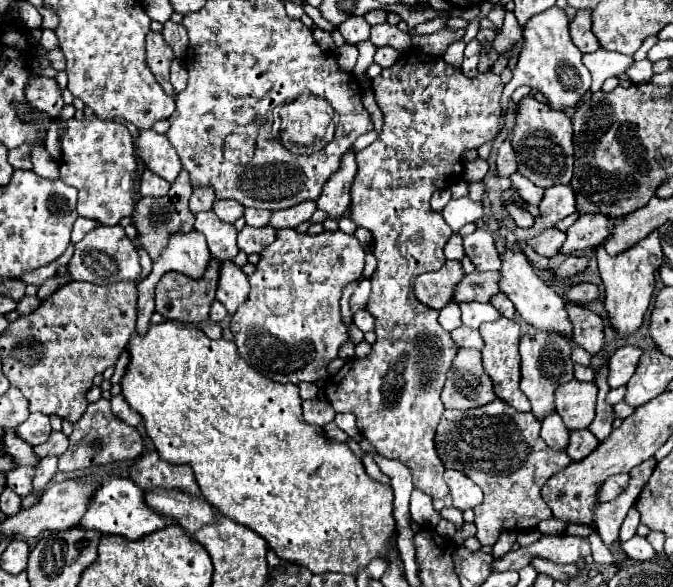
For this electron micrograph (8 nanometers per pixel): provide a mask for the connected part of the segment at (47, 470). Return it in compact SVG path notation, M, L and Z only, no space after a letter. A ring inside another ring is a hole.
M45 457L35 467L35 476L32 481L34 492L45 489L57 472L58 457Z

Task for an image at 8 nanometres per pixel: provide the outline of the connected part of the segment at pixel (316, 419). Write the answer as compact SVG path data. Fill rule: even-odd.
M326 399L302 401L302 409L304 409L304 419L310 425L318 425L318 427L324 427L330 421L334 421L334 415L336 415L336 411L332 409L332 405Z

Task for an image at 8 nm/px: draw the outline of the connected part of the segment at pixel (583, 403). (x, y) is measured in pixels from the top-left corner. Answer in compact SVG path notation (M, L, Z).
M572 379L554 391L554 407L570 431L586 429L594 419L596 385Z

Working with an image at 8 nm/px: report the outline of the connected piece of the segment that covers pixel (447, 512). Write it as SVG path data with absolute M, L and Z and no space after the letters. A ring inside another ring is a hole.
M444 507L444 509L440 511L440 515L442 515L444 519L448 519L448 521L452 521L452 523L456 525L456 529L460 529L460 523L464 523L462 513L460 513L456 507Z

